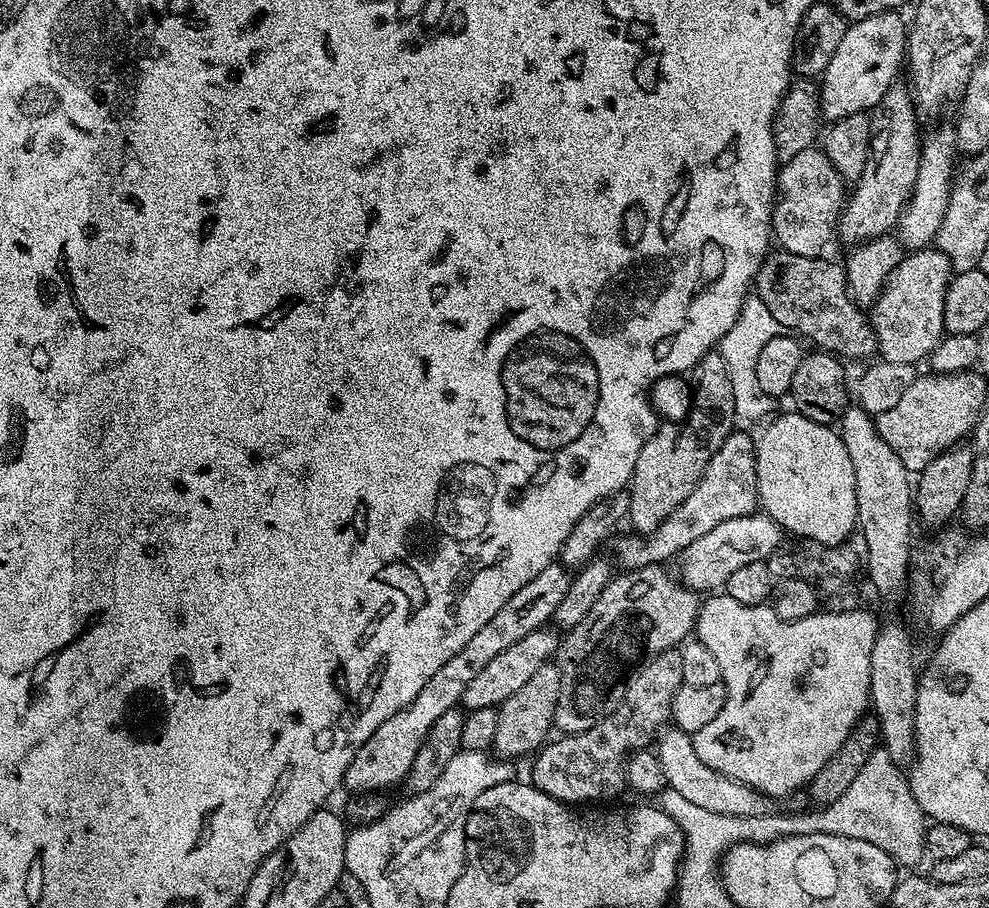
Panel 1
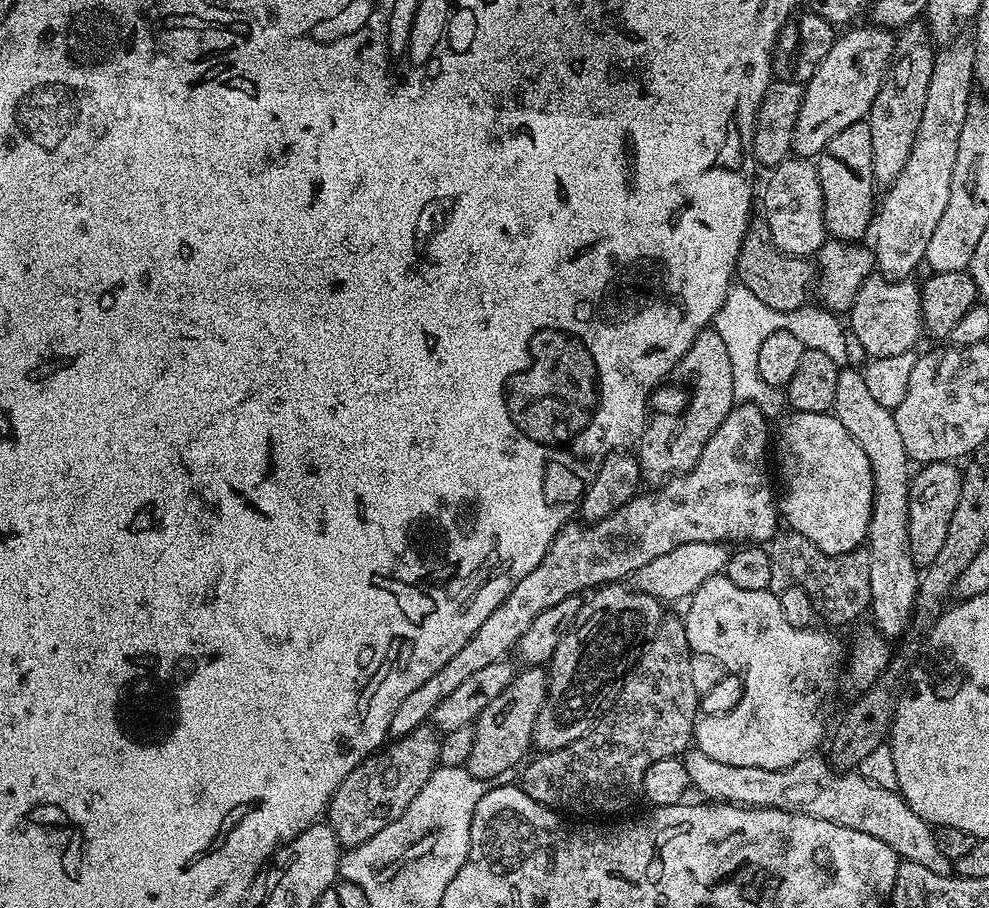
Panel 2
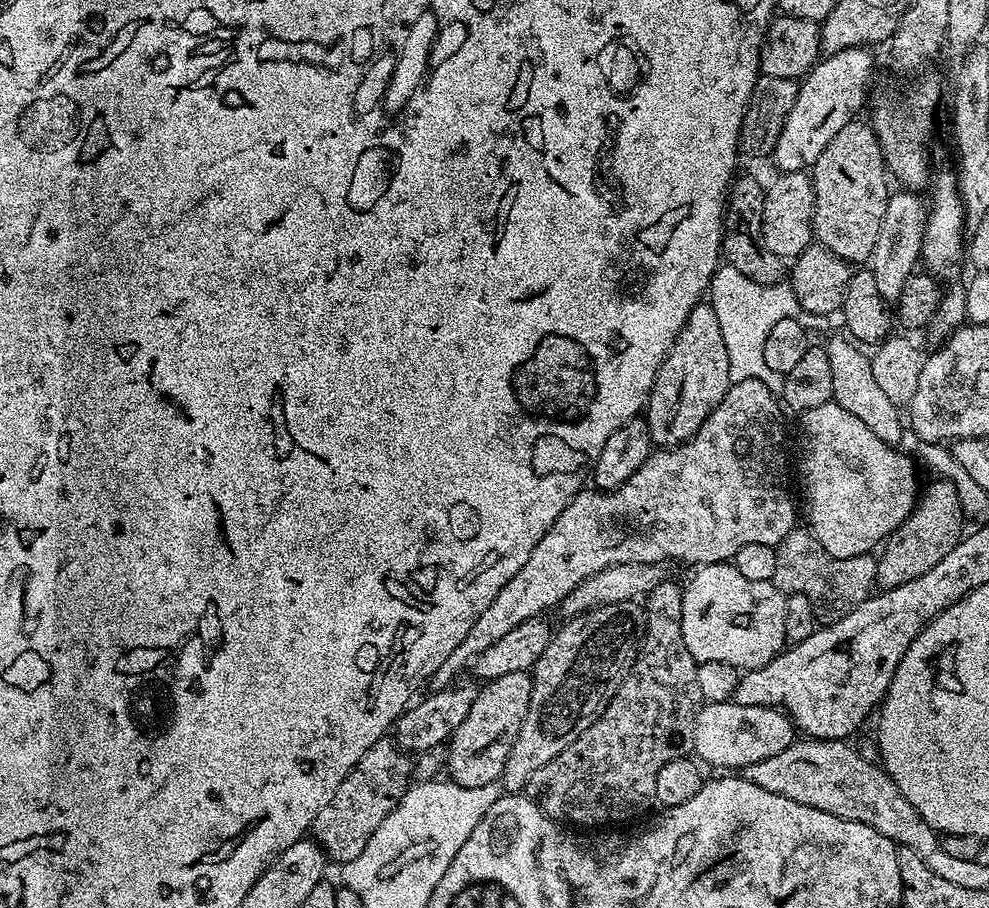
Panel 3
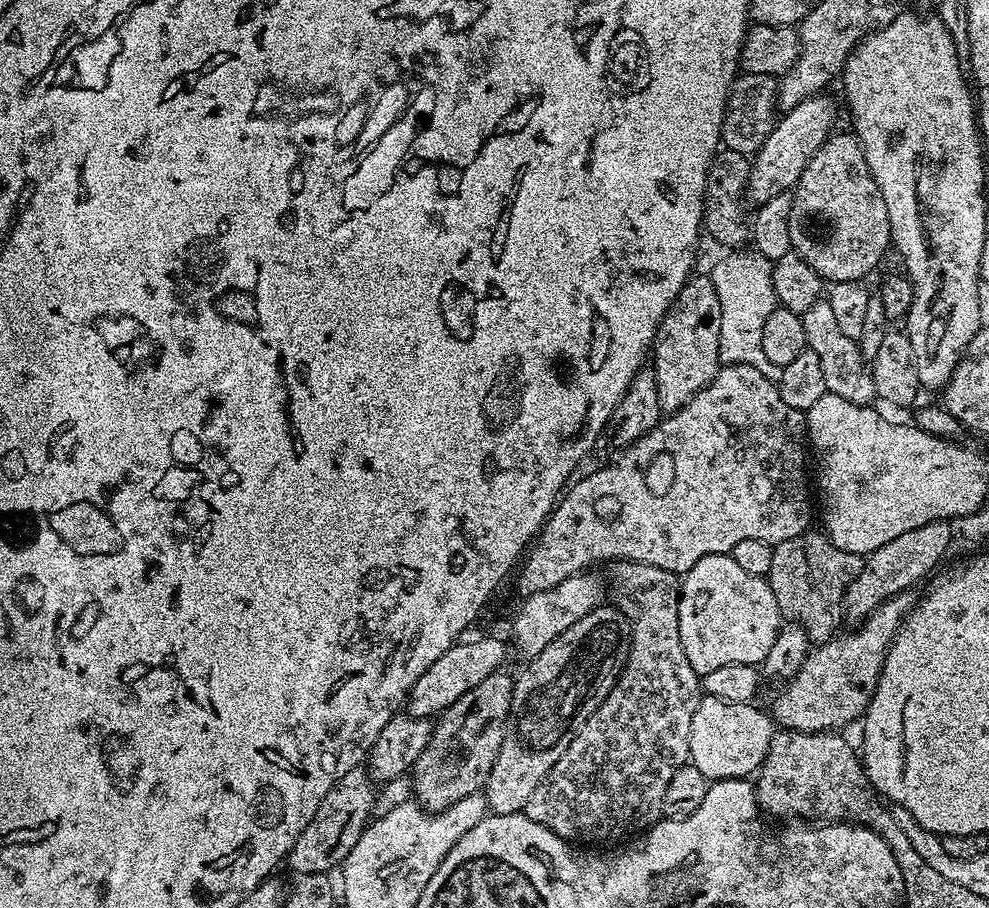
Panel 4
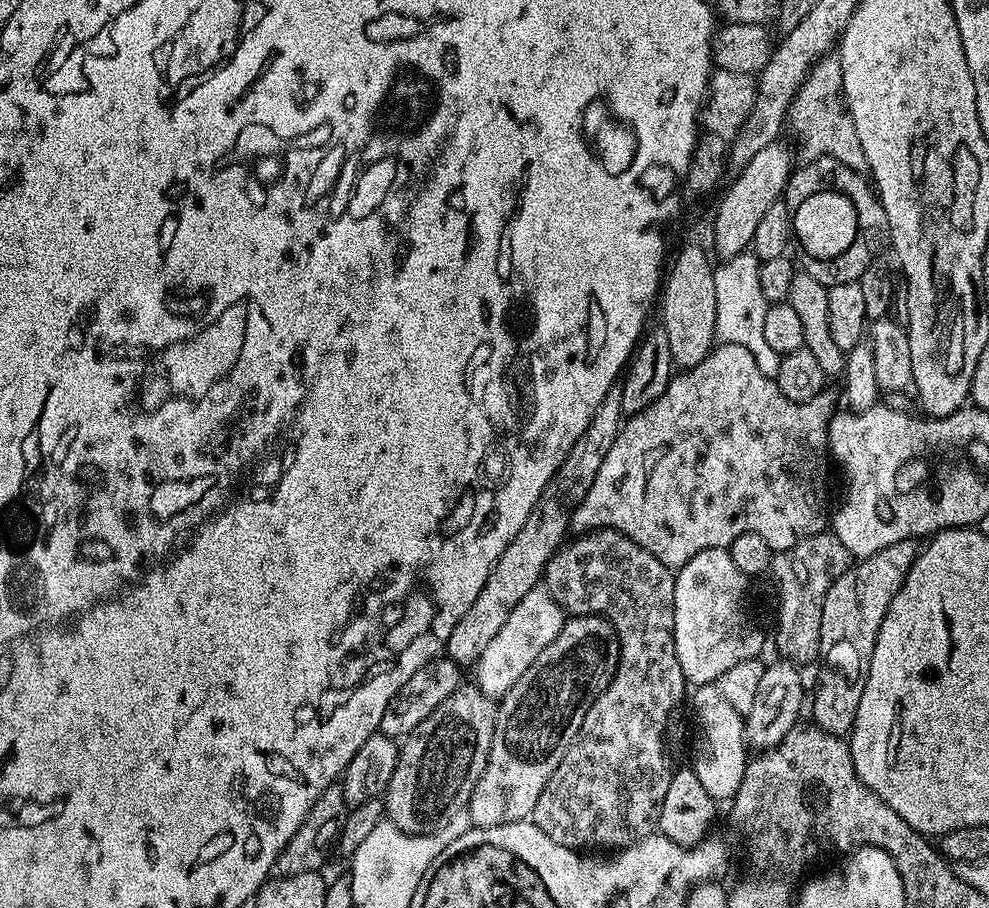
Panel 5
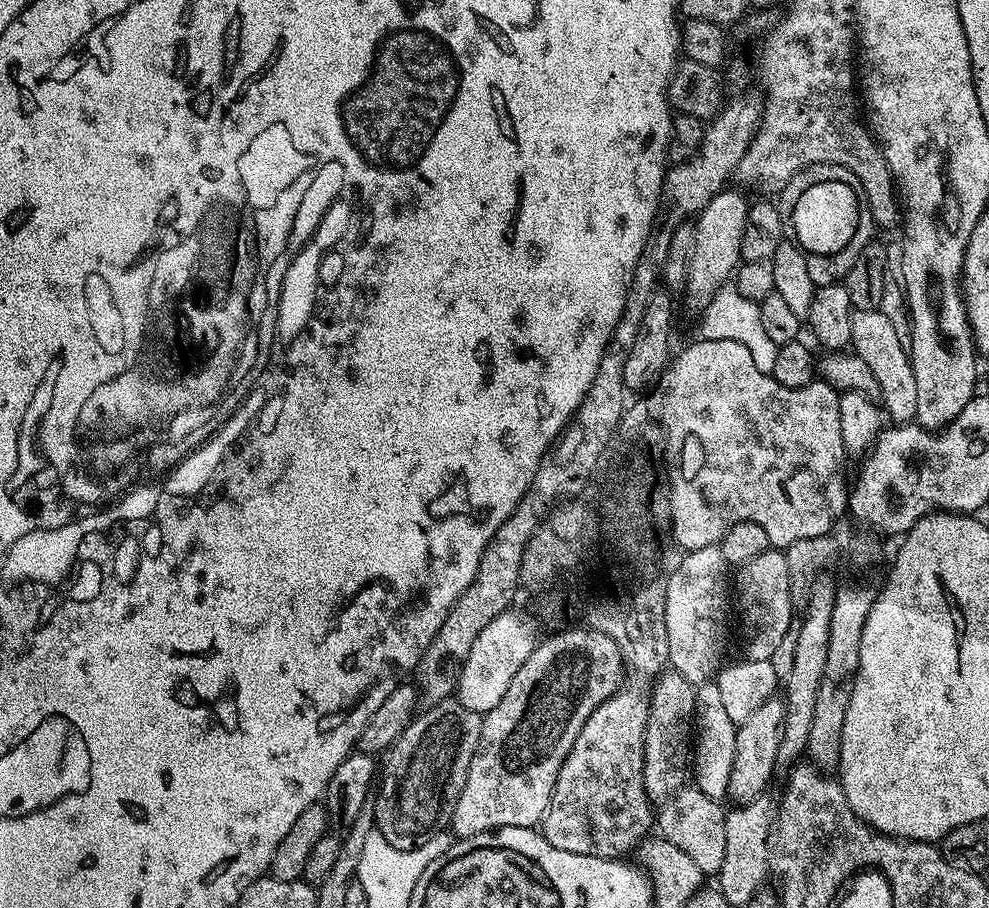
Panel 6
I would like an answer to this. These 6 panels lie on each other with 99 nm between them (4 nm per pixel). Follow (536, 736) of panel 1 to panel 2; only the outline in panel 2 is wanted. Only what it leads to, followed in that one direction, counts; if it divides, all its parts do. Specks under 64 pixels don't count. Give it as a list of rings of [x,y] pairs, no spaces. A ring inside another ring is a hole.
[[[528,666],[517,671],[510,686],[506,686],[506,690],[502,690],[502,694],[498,694],[486,710],[482,710],[474,725],[476,741],[466,763],[468,772],[474,774],[474,778],[495,781],[495,776],[510,771],[529,755],[528,748],[533,747],[534,722],[538,718],[538,710],[542,710],[542,702],[546,702],[547,693],[547,671],[540,666]]]

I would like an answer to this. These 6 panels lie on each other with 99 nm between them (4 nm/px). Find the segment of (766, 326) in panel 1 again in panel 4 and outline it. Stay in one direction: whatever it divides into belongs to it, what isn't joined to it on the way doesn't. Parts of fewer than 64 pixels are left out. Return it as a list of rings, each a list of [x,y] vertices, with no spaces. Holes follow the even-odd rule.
[[[732,250],[710,269],[710,275],[714,290],[718,290],[718,302],[722,302],[721,361],[754,366],[754,370],[762,370],[768,380],[775,381],[778,369],[762,350],[762,326],[766,326],[766,318],[778,307],[772,285],[772,265],[773,261],[758,251]]]

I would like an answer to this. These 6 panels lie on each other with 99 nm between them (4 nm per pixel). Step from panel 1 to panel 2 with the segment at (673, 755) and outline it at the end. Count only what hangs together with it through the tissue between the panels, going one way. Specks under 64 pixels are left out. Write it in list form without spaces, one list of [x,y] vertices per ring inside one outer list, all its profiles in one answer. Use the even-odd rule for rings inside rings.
[[[693,747],[691,750],[683,753],[682,759],[686,768],[686,774],[688,775],[689,785],[691,785],[695,791],[697,788],[697,790],[704,795],[701,797],[707,798],[709,801],[723,802],[726,804],[741,804],[744,808],[777,808],[778,810],[786,810],[787,812],[801,812],[810,818],[822,818],[822,822],[834,822],[838,826],[850,826],[850,830],[862,830],[862,834],[870,834],[870,838],[878,838],[878,842],[886,842],[886,846],[890,846],[890,850],[894,850],[900,860],[918,862],[918,866],[926,866],[926,870],[934,870],[934,874],[942,874],[943,876],[953,875],[953,861],[948,860],[946,854],[940,853],[940,851],[938,851],[938,846],[934,846],[934,838],[932,837],[934,831],[933,825],[926,823],[922,818],[918,818],[918,814],[914,814],[914,810],[910,810],[910,806],[907,802],[900,797],[899,791],[878,786],[872,783],[871,780],[860,775],[859,771],[856,770],[834,770],[823,755],[822,757],[820,757],[820,754],[804,756],[798,762],[794,762],[794,766],[783,768],[782,770],[762,770],[758,766],[726,766],[726,762],[714,762],[714,758],[710,758],[710,754],[702,754],[702,750],[697,747]]]

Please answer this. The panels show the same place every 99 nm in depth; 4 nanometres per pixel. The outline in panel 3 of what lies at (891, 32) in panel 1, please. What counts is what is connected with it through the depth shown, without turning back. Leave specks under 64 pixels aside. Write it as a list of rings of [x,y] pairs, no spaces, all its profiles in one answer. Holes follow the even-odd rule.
[[[867,47],[851,48],[824,56],[799,81],[798,98],[794,98],[790,114],[786,114],[782,134],[778,134],[776,148],[770,157],[771,163],[776,163],[780,172],[811,169],[818,154],[830,146],[830,138],[834,138],[842,126],[861,115],[860,107],[868,96],[868,79],[872,76],[872,56],[868,52],[871,51]]]

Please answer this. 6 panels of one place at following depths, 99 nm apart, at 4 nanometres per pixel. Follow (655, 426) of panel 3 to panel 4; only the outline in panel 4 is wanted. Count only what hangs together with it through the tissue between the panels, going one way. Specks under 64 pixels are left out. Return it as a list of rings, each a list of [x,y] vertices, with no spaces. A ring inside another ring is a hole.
[[[693,274],[678,290],[678,296],[666,310],[650,349],[650,369],[657,382],[658,402],[664,414],[677,412],[698,390],[716,377],[722,367],[720,335],[722,334],[722,302],[714,290],[711,275]]]

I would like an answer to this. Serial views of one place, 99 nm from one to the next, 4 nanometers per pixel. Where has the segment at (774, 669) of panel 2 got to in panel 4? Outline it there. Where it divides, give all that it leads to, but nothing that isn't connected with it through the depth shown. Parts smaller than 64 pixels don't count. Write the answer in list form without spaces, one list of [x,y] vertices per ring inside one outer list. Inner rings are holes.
[[[731,554],[707,556],[695,564],[690,571],[683,573],[678,626],[680,641],[686,650],[686,658],[690,658],[692,664],[714,668],[730,662],[763,665],[766,654],[770,654],[770,646],[774,646],[774,638],[780,632],[781,623],[778,598],[774,598],[774,590],[767,579],[746,574],[746,570],[738,567],[738,562],[734,562]],[[704,696],[694,722],[690,722],[690,763],[710,782],[748,778],[766,758],[774,733],[774,721],[767,711],[759,712],[751,703],[731,704],[713,696]]]

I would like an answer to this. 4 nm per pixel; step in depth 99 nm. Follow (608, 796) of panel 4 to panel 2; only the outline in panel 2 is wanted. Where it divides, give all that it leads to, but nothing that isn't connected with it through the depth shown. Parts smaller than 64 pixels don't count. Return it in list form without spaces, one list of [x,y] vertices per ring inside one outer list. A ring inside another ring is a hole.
[[[665,615],[664,621],[643,641],[640,655],[620,685],[620,692],[612,707],[582,738],[553,752],[540,752],[536,757],[533,755],[523,765],[524,773],[518,779],[518,786],[530,794],[534,802],[576,818],[591,817],[588,816],[591,812],[597,812],[600,818],[612,818],[615,812],[626,811],[635,802],[636,796],[638,800],[644,791],[646,770],[650,770],[654,762],[662,762],[662,758],[679,757],[689,751],[693,743],[698,719],[698,693],[690,678],[692,653],[683,619],[679,615]]]

